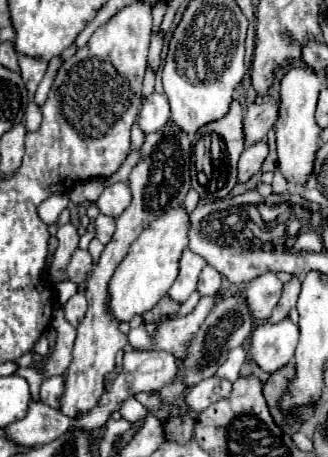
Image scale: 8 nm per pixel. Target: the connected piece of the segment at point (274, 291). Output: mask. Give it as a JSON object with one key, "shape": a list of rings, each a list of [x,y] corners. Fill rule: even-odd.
{"shape":[[[273,272],[261,274],[255,280],[251,280],[245,286],[245,300],[249,304],[251,316],[267,320],[279,302],[281,288],[283,284],[279,282],[279,278]]]}

